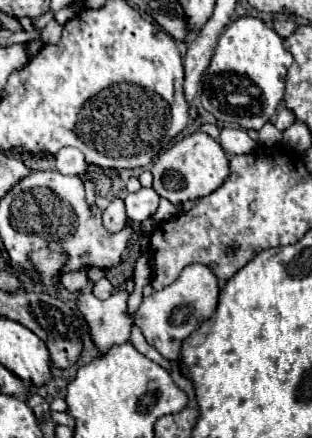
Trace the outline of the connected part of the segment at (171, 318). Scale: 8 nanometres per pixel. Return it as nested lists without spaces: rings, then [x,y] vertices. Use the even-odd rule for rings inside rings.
[[[188,265],[172,285],[162,291],[154,291],[150,297],[144,297],[134,323],[142,329],[146,341],[152,347],[156,347],[166,359],[176,361],[182,341],[214,315],[218,305],[218,293],[220,281],[208,265]]]

